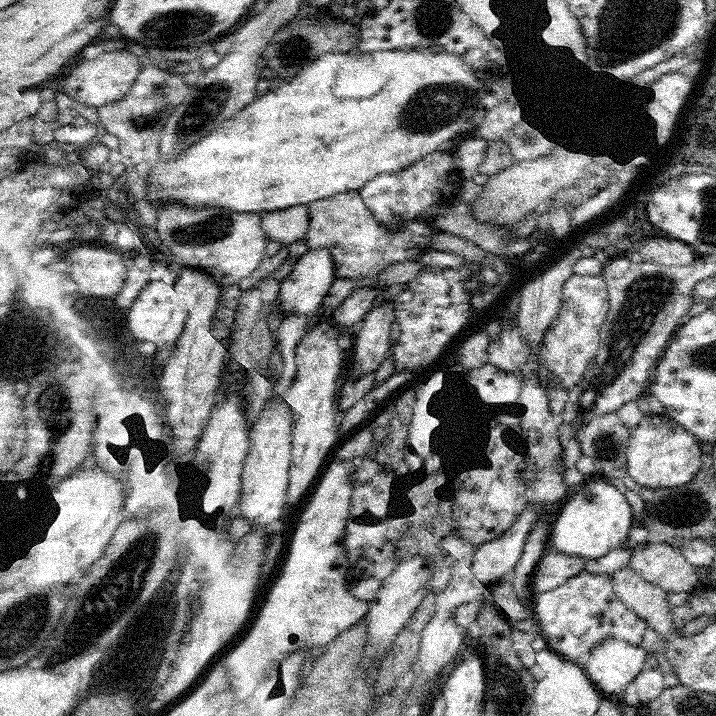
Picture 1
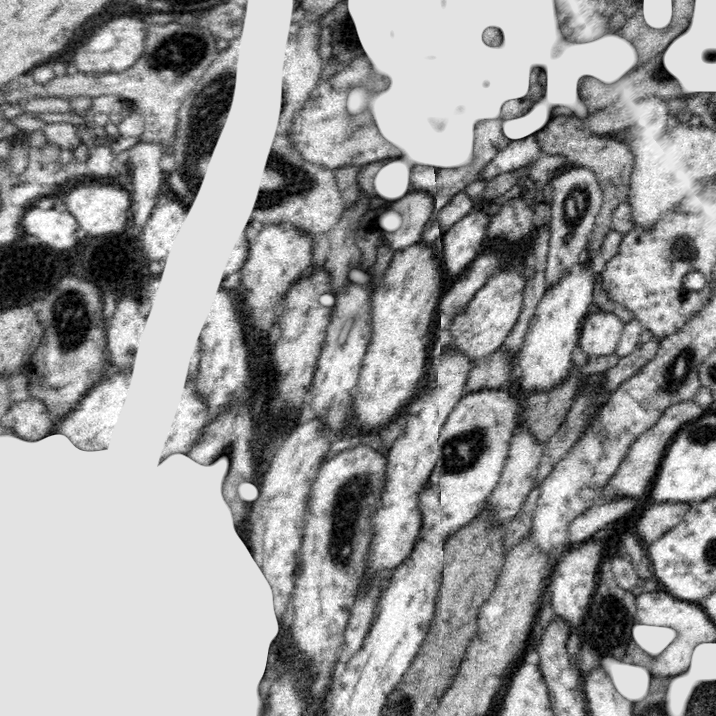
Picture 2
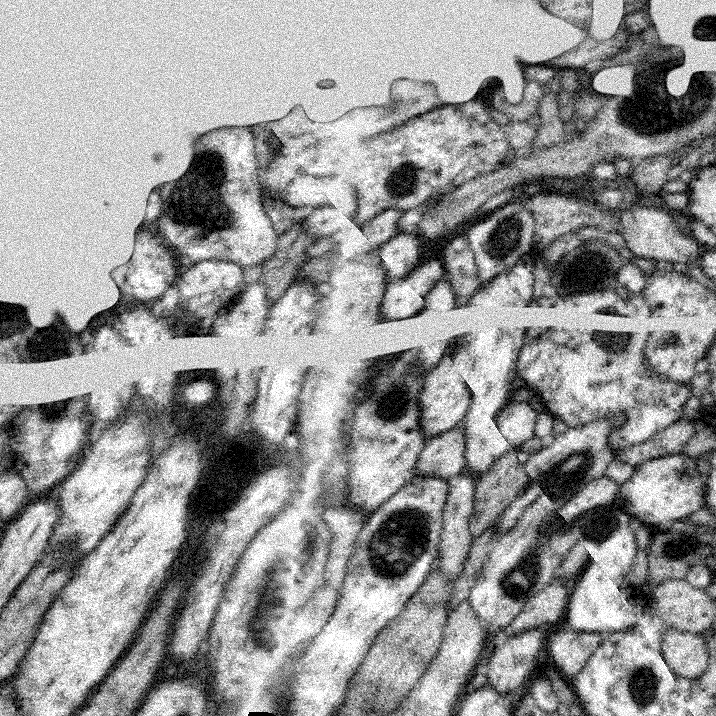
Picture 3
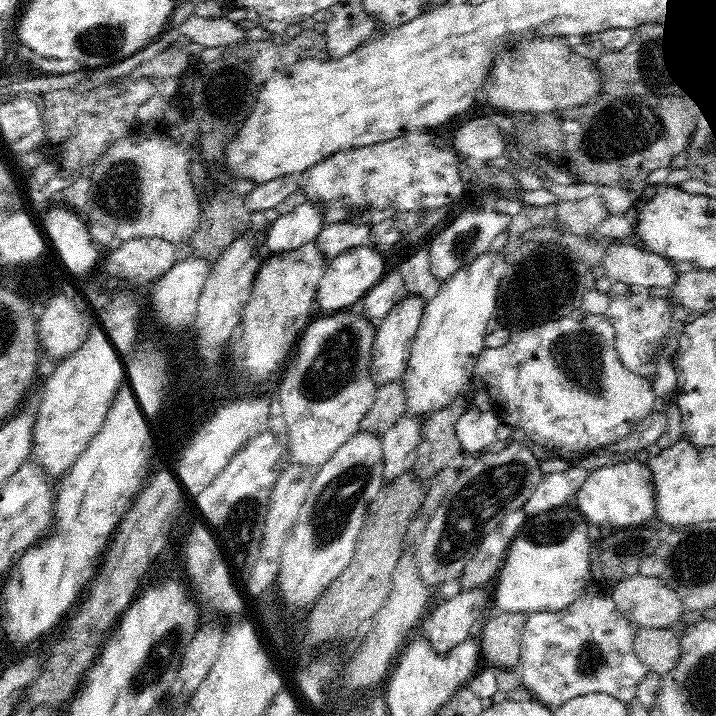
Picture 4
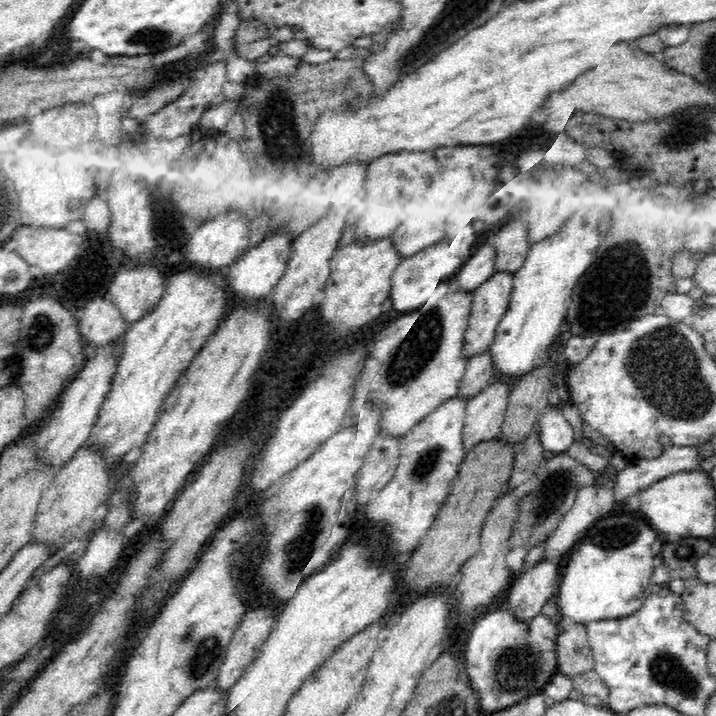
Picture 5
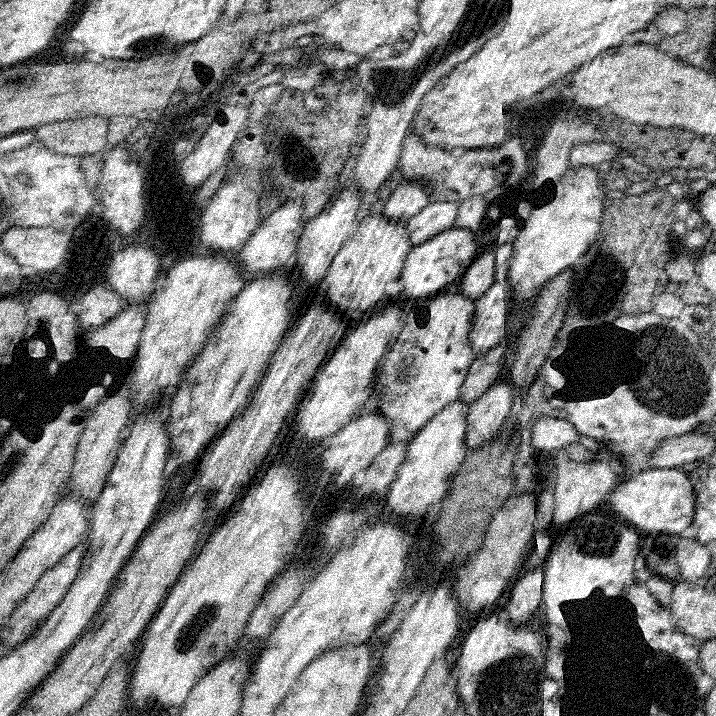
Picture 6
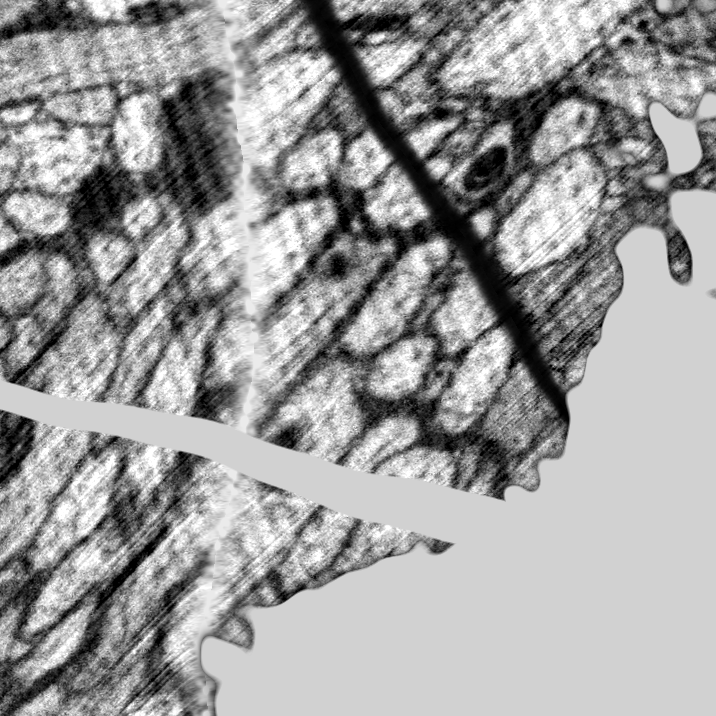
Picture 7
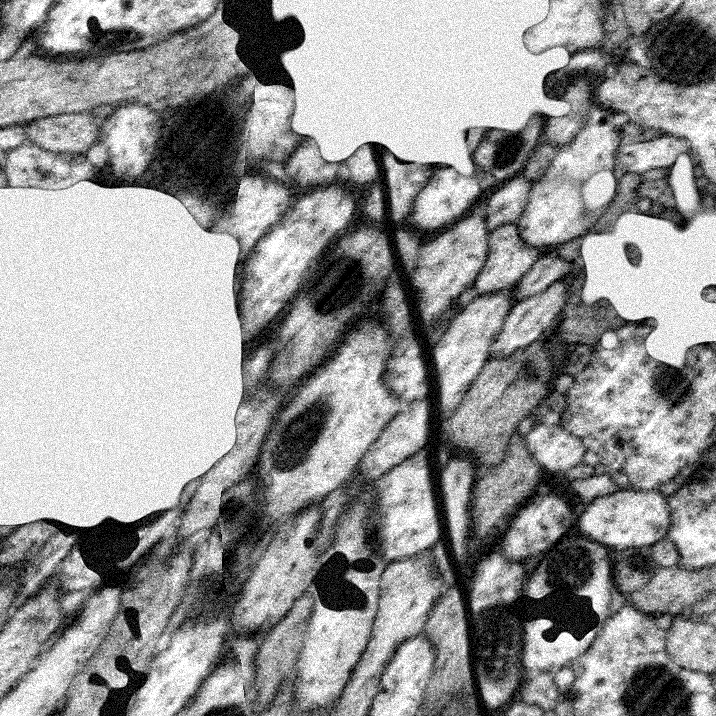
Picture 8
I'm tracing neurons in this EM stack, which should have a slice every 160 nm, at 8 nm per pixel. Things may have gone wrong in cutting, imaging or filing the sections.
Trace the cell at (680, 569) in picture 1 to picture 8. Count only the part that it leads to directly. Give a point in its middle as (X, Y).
(695, 645)

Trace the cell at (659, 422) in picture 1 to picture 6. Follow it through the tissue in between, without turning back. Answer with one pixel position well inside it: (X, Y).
(663, 501)

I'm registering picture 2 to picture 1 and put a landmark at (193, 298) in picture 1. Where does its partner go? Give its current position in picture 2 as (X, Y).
(278, 267)

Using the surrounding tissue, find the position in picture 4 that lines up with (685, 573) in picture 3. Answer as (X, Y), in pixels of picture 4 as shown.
(644, 563)

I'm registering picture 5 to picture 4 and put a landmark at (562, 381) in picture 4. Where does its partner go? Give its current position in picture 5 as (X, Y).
(633, 381)

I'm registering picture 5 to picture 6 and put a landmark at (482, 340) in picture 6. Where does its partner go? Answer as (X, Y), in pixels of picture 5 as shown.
(498, 311)

